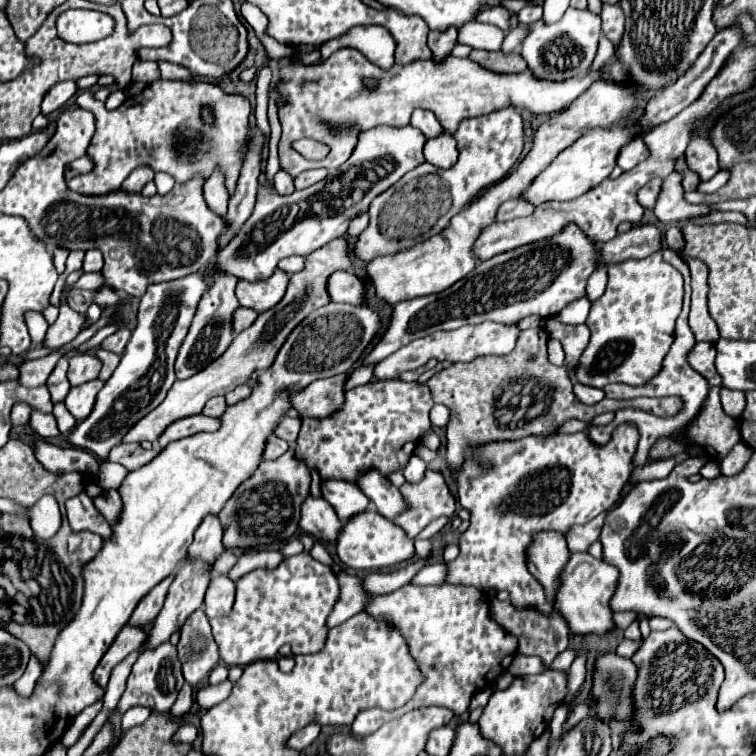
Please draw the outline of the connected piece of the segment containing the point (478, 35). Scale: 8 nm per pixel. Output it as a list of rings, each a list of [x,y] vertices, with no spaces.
[[[471,21],[458,30],[457,42],[493,52],[501,48],[504,38],[504,32],[497,26]]]

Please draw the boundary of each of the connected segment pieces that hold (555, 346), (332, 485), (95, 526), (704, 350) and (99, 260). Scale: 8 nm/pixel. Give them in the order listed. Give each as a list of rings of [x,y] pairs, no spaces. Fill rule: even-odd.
[[[549,340],[547,342],[547,350],[549,350],[549,362],[555,364],[555,366],[563,366],[563,360],[565,360],[565,352],[561,348],[561,342],[557,340]]]
[[[323,482],[321,490],[323,498],[335,508],[341,522],[347,522],[349,518],[365,512],[371,504],[361,488],[353,486],[351,482]]]
[[[85,492],[73,496],[67,500],[65,504],[67,508],[67,518],[69,518],[69,524],[75,532],[81,532],[81,530],[89,530],[89,532],[95,532],[99,534],[103,540],[109,540],[111,538],[111,526],[109,522],[101,516],[101,512],[95,508],[93,504],[93,498]]]
[[[695,342],[695,346],[687,354],[687,362],[693,370],[697,370],[701,376],[705,376],[709,386],[721,386],[721,376],[715,370],[713,346],[715,344],[711,344],[711,342]]]
[[[87,250],[83,260],[83,272],[97,272],[103,268],[103,254],[101,250]]]

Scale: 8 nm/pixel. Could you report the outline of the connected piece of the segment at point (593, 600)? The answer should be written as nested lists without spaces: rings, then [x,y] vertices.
[[[571,554],[565,570],[563,570],[563,582],[559,588],[559,594],[555,598],[555,608],[565,614],[565,620],[569,622],[569,628],[573,634],[607,634],[615,628],[613,622],[613,610],[609,606],[611,596],[617,590],[619,570],[603,560],[593,558],[591,554]]]

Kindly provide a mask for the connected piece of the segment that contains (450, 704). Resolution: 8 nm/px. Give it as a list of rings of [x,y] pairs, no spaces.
[[[405,584],[385,596],[369,594],[369,606],[365,612],[371,612],[377,620],[385,620],[401,632],[411,658],[423,674],[423,682],[417,686],[411,700],[397,710],[363,710],[351,726],[355,736],[369,736],[385,722],[419,706],[445,706],[457,716],[465,714],[471,694],[495,682],[497,676],[511,666],[519,648],[519,640],[491,618],[487,594],[473,586]]]

